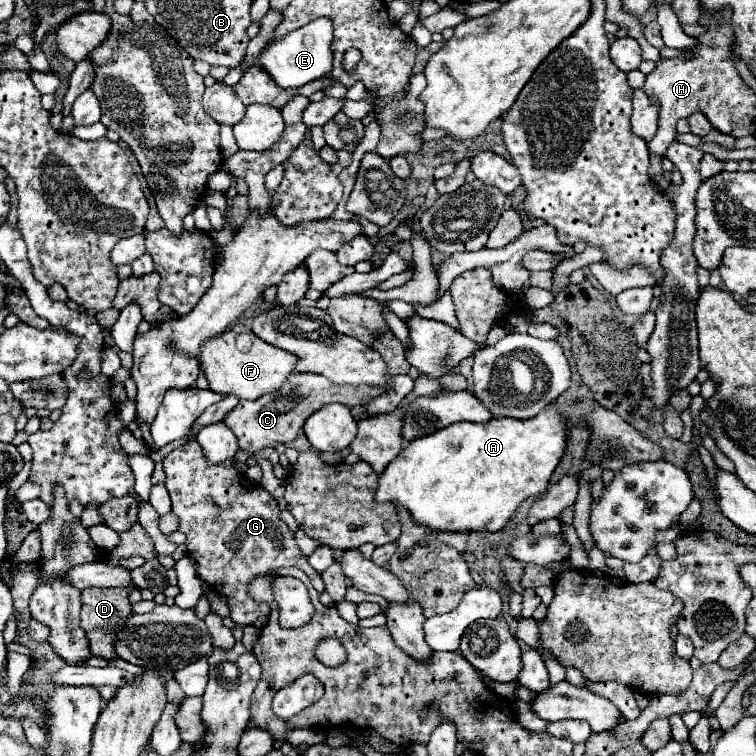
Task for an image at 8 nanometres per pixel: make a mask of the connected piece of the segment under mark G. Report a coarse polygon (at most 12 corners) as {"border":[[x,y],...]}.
{"border":[[188,441],[164,457],[188,555],[250,625],[258,575],[324,581],[274,497]]}

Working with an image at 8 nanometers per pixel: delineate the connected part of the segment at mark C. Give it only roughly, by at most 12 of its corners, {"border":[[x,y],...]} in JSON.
{"border":[[292,373],[278,391],[240,401],[226,425],[240,449],[292,443],[330,403],[366,405],[382,387]]}

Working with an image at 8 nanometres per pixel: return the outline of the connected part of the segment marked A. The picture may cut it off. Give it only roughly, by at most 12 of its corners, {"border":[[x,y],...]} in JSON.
{"border":[[464,421],[414,439],[376,501],[434,531],[500,531],[546,493],[570,429]]}

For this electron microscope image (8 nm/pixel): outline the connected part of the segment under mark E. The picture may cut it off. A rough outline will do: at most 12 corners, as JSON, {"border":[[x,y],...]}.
{"border":[[312,23],[268,43],[260,67],[282,87],[332,73],[332,25]]}

